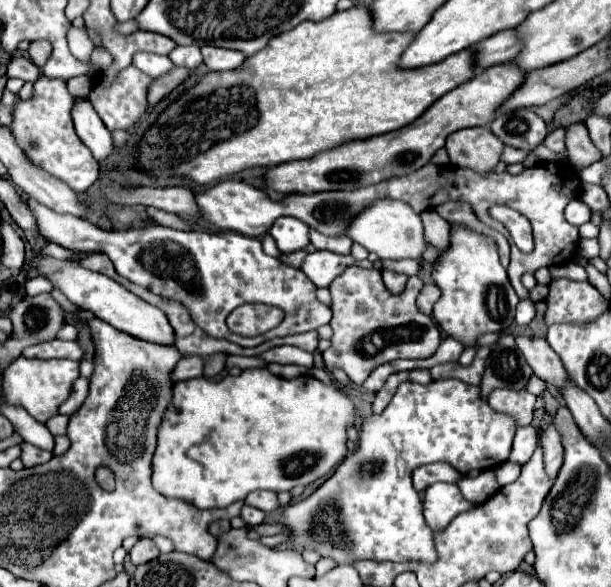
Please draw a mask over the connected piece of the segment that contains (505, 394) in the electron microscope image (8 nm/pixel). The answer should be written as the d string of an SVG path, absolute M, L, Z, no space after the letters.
M496 390L490 394L488 404L492 410L516 418L516 424L530 424L536 396L528 390Z

